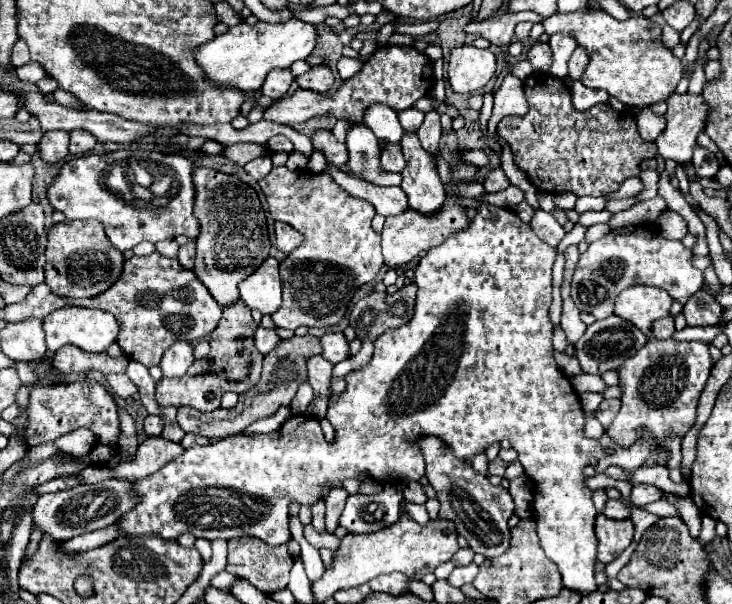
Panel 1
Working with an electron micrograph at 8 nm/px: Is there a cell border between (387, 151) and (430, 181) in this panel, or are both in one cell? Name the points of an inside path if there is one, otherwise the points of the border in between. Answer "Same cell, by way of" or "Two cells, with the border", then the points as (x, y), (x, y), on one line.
Two cells, with the border (399, 144), (401, 146), (401, 151), (405, 160), (405, 168), (404, 170), (402, 170), (401, 173)

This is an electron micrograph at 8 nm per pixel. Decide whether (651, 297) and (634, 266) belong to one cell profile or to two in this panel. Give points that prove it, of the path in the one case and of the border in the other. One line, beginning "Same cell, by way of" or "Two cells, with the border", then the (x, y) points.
Two cells, with the border (614, 315), (618, 296), (624, 290), (636, 287), (637, 285), (663, 288), (670, 294), (673, 300)

